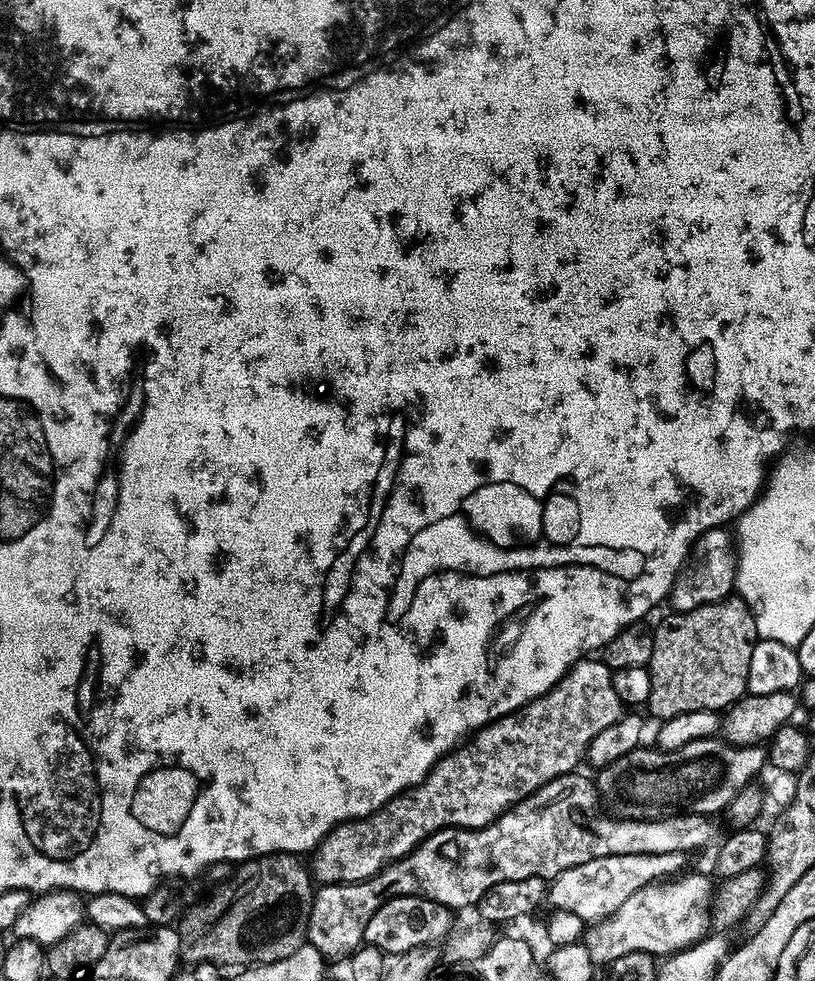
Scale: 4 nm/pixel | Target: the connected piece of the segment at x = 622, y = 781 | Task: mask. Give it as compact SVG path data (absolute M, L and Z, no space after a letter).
M723 738L695 740L694 742L690 742L686 746L682 746L673 752L665 752L664 749L659 746L651 747L652 748L647 748L647 746L638 747L630 754L626 754L622 758L618 758L618 762L610 762L606 767L599 769L599 771L595 773L596 776L594 776L594 783L598 793L598 800L603 807L604 804L608 807L605 808L607 815L618 820L663 820L665 816L669 815L669 813L673 811L673 809L683 810L685 813L693 816L712 816L713 814L717 814L716 812L723 813L725 809L727 809L729 802L731 802L732 799L742 790L742 786L753 783L753 781L759 777L756 775L759 774L760 767L765 767L766 764L766 752L763 747L755 744L742 744L737 746L729 744L728 741Z

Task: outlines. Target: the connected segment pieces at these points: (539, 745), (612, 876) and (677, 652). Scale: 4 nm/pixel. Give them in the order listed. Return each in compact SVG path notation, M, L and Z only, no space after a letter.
M582 658L578 663L569 670L561 680L551 688L546 694L542 694L538 698L534 698L526 706L522 706L516 712L511 712L505 716L499 716L498 719L493 720L491 724L487 724L481 728L479 732L475 733L467 742L455 747L448 752L440 760L436 761L436 765L430 770L430 774L420 784L416 784L412 788L407 788L405 792L395 796L390 802L386 802L370 815L365 816L363 820L352 820L347 824L340 824L335 828L326 839L323 840L314 849L314 857L316 861L311 861L310 868L314 873L317 881L324 884L357 884L363 880L368 880L371 876L377 876L382 869L387 868L388 865L395 862L395 860L402 859L406 854L410 854L415 850L420 843L426 838L430 838L434 833L440 832L443 828L485 828L487 824L494 823L497 818L504 812L509 812L510 809L518 802L522 802L530 794L534 794L542 786L546 786L546 782L554 782L554 778L559 776L567 776L575 773L576 768L587 757L588 748L594 742L594 738L598 738L598 734L602 734L602 730L606 730L606 726L614 726L614 722L618 722L621 716L625 715L626 705L618 698L618 690L614 690L614 682L612 681L613 669L604 665L603 659L600 658Z
M667 852L666 854L618 854L606 858L594 858L590 862L582 862L578 866L570 866L570 870L562 870L551 877L548 884L547 903L555 911L570 911L585 922L599 922L607 919L634 894L634 890L642 890L642 886L671 877L679 873L686 860L685 853Z
M733 594L724 600L710 602L706 606L698 606L689 612L673 611L660 625L655 625L654 654L650 654L647 670L650 674L650 698L646 708L663 722L678 714L690 714L690 710L710 710L720 712L727 710L741 700L748 690L750 674L750 654L754 654L754 646L758 639L756 623L748 604Z

